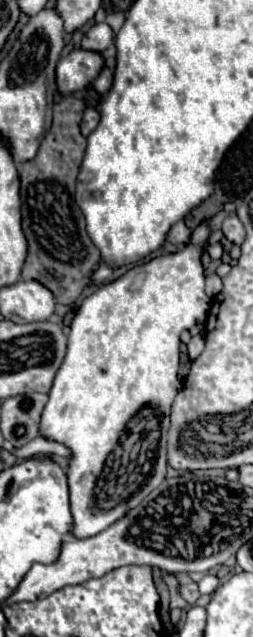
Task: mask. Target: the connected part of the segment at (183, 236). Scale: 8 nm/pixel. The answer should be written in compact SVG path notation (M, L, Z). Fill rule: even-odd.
M177 221L171 229L169 229L169 233L167 233L167 241L169 243L173 243L173 245L185 245L187 243L187 239L189 239L189 229L187 229L187 225L183 223L183 221Z

